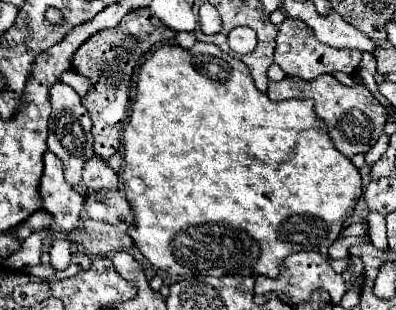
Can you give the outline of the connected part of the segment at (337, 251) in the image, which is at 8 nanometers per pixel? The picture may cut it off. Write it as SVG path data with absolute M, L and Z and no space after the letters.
M358 236L358 238L338 238L338 242L334 242L332 246L330 246L330 258L348 258L348 246L352 244L352 242L370 242L368 238L362 238L362 236Z

